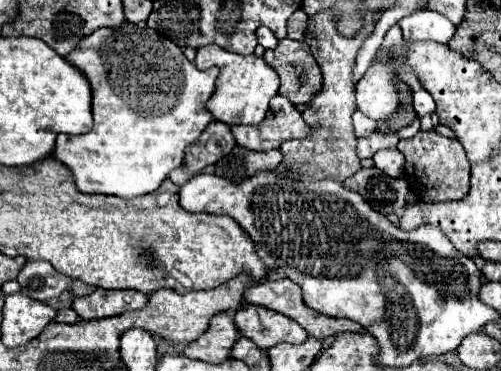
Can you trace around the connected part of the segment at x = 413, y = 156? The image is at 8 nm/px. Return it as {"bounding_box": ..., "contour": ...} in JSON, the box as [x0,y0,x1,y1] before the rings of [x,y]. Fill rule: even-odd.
{"bounding_box":[398,131,470,202],"contour":[[[418,131],[412,139],[400,139],[398,151],[404,153],[404,179],[408,181],[410,189],[422,200],[424,195],[444,202],[460,199],[470,189],[470,163],[462,145],[456,139],[442,137],[434,131]]]}

